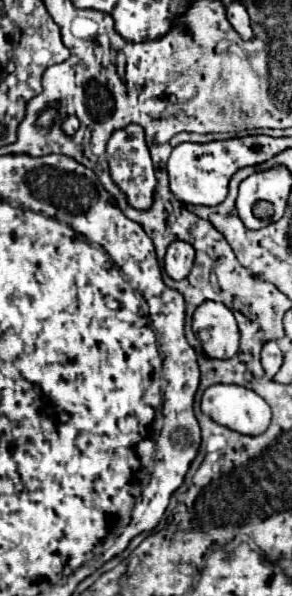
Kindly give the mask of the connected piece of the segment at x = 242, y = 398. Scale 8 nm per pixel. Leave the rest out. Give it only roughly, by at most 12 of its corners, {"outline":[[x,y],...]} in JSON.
{"outline":[[212,385],[202,413],[242,435],[262,435],[270,405],[252,389]]}

